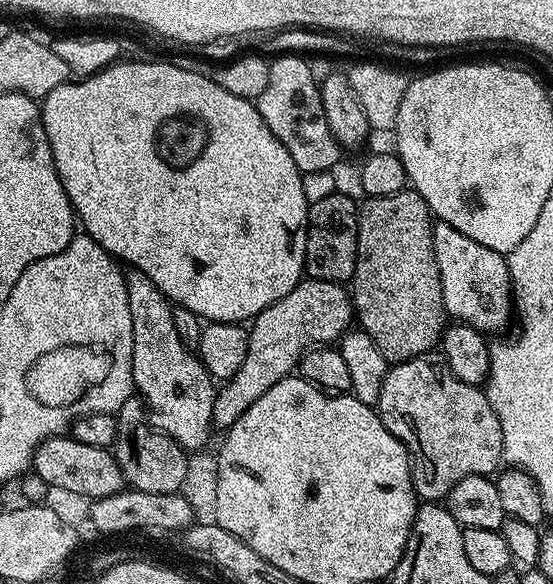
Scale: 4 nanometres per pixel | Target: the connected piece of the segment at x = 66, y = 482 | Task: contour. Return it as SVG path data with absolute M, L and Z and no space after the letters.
M53 436L41 442L36 448L36 455L32 457L31 469L53 491L65 490L68 494L77 494L80 498L88 498L87 500L114 496L126 486L111 449L93 448L71 436Z

